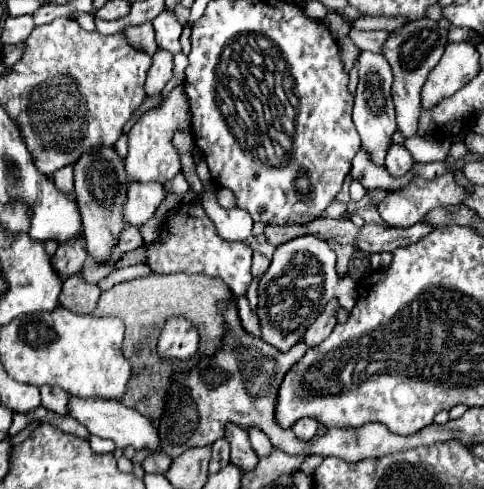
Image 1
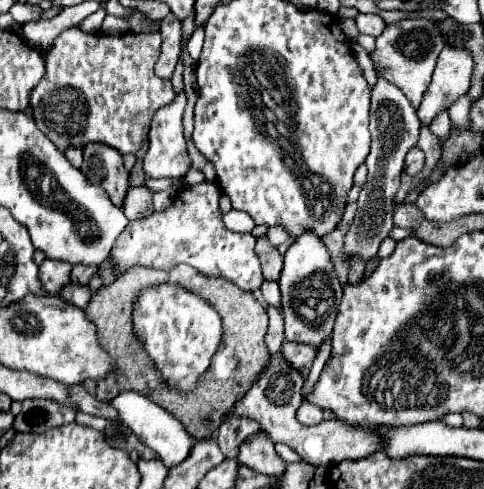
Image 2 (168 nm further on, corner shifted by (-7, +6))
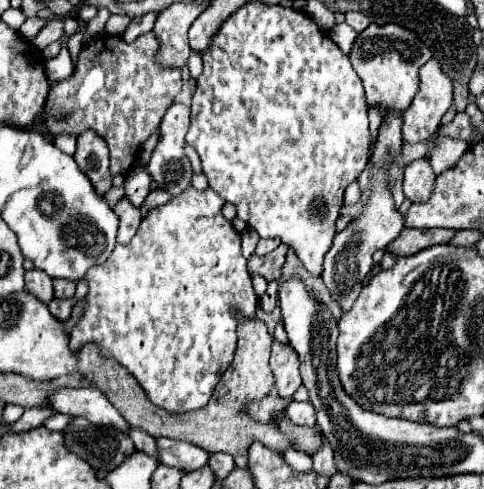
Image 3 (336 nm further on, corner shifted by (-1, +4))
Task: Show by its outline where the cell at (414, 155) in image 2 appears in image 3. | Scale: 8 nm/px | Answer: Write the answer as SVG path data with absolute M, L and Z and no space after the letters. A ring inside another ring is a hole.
M421 157L407 165L405 179L403 179L403 193L411 203L423 203L429 199L433 191L433 179L437 179L435 171L427 157Z

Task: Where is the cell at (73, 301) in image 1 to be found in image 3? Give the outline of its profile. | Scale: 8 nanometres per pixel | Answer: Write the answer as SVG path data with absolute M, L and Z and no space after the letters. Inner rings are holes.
M53 299L47 307L53 317L57 317L59 321L67 321L73 309L73 299Z

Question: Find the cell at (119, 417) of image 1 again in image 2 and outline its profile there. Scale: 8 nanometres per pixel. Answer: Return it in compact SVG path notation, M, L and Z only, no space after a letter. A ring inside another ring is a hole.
M135 391L119 393L119 395L117 395L115 399L111 399L109 403L111 403L111 405L115 407L115 411L117 411L117 421L123 423L123 425L127 425L143 445L151 447L151 449L163 459L163 463L165 463L167 467L179 465L179 461L183 461L183 459L189 455L191 447L195 445L195 439L183 429L183 425L181 425L175 417L171 417L165 409L161 409L159 405L155 405L153 401L149 401L149 399L147 399L145 395L141 395L141 393L135 393Z

